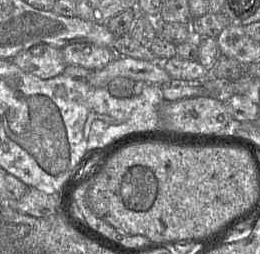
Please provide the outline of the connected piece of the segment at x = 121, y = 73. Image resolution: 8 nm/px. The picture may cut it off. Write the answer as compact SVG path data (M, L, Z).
M115 56L104 68L92 71L88 83L94 87L107 88L109 82L116 77L127 77L160 86L172 79L161 61Z

